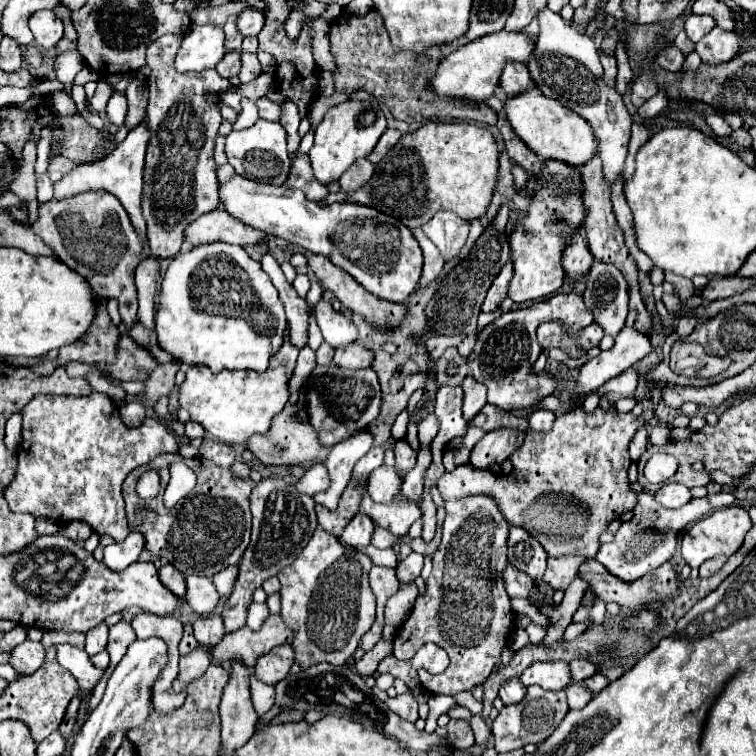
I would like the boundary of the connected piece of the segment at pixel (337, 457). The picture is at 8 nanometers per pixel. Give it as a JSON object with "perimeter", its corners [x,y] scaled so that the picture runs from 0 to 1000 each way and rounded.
{"perimeter":[[[474,569],[471,574],[466,574],[466,579],[458,579],[455,585],[447,585],[444,590],[439,590],[434,608],[429,614],[437,624],[439,643],[431,651],[415,653],[413,659],[437,675],[444,675],[444,667],[447,667],[447,661],[450,661],[450,656],[466,630],[468,614],[481,601],[487,601],[487,595],[492,590],[495,590],[495,577],[487,569]]]}

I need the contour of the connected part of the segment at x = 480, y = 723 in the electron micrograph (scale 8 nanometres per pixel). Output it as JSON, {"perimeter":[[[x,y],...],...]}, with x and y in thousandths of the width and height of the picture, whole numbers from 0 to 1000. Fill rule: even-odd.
{"perimeter":[[[624,947],[622,958],[624,958],[627,974],[630,974],[630,984],[643,987],[643,984],[646,984],[646,979],[648,979],[648,974],[651,974],[648,960],[640,955],[640,950],[638,950],[638,947]]]}

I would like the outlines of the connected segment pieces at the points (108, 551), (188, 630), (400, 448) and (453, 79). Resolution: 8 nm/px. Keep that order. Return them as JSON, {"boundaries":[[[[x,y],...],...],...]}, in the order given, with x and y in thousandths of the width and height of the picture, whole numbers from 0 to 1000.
{"boundaries":[[[[172,704],[167,709],[167,714],[151,717],[151,720],[146,720],[146,722],[138,725],[138,741],[135,743],[148,757],[161,757],[175,743],[183,741],[183,735],[185,735],[188,728],[190,728],[190,712],[188,712],[188,706]]],[[[243,825],[243,841],[241,841],[241,847],[238,847],[238,868],[241,865],[251,865],[257,857],[262,854],[262,849],[259,849],[259,844],[254,841],[254,827]]],[[[526,582],[524,590],[521,590],[521,598],[524,598],[521,622],[524,622],[529,630],[537,630],[537,627],[550,616],[550,603],[553,603],[553,598],[545,595],[537,582]]],[[[661,40],[656,45],[646,45],[632,50],[630,56],[619,56],[619,61],[606,61],[601,69],[590,71],[582,82],[577,101],[571,103],[571,116],[582,127],[611,127],[624,132],[643,132],[659,116],[659,106],[664,98],[664,87],[672,82],[696,85],[704,74],[704,63],[709,63],[709,48],[698,48],[693,42],[672,42]]]]}

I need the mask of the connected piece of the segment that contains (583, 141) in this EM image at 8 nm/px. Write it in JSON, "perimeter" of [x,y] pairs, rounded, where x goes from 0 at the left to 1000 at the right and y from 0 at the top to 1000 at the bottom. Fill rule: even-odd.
{"perimeter":[[[704,116],[680,130],[672,130],[667,135],[667,143],[680,175],[696,188],[701,198],[706,198],[720,212],[730,209],[765,225],[794,201],[794,185],[788,183],[780,161],[772,159],[759,146],[743,140],[741,135],[722,130],[712,116]]]}

